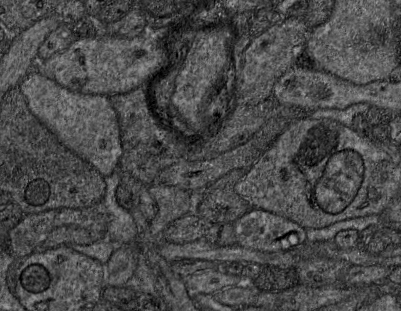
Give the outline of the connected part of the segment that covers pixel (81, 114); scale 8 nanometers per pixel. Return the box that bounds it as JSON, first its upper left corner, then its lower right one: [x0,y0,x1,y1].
[18,69,122,177]

